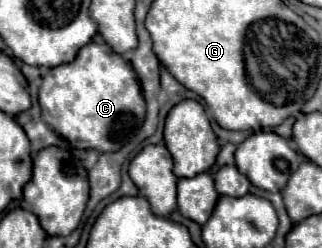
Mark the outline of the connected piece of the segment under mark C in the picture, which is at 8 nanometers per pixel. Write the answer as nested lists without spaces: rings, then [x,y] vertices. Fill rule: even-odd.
[[[89,43],[65,65],[53,67],[39,87],[43,121],[75,149],[119,151],[143,125],[145,99],[133,67],[109,45]]]

